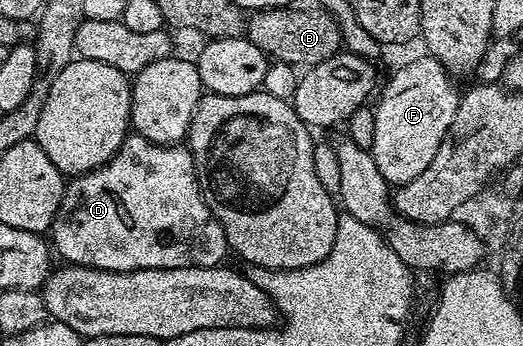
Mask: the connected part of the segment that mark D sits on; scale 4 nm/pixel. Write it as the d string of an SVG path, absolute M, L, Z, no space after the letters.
M138 133L128 134L121 149L105 165L74 176L64 186L63 200L51 223L49 239L54 254L63 258L60 260L102 271L217 267L229 255L223 227L203 199L190 150L183 145L154 143Z

